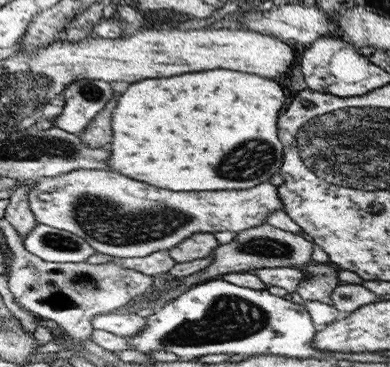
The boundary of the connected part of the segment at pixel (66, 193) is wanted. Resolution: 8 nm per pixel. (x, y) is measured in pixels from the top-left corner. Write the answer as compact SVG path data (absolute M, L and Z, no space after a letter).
M78 169L58 176L40 178L32 187L30 187L30 190L26 193L26 198L28 198L28 206L38 224L44 224L44 226L52 226L58 228L58 230L71 232L87 241L95 252L101 252L102 254L108 254L112 257L131 260L134 257L144 257L153 252L168 250L192 234L224 232L226 230L228 230L228 232L237 233L241 230L246 230L246 228L254 228L254 226L264 224L266 216L272 214L272 210L274 210L274 212L276 212L276 210L282 211L282 203L280 203L278 191L276 191L276 187L270 182L261 182L256 186L242 190L213 190L204 192L210 192L210 194L198 194L198 192L190 192L190 194L186 194L186 192L170 192L170 190L154 188L154 186L148 186L148 184L142 184L142 182L134 182L134 180L130 180L130 178L126 178L126 176L122 176L122 174L118 174L114 171Z

